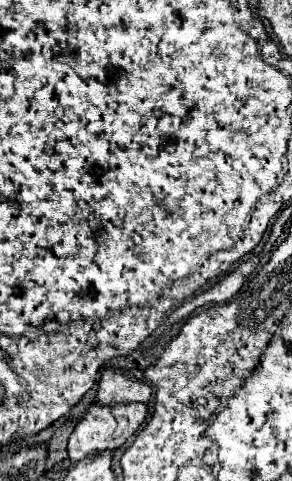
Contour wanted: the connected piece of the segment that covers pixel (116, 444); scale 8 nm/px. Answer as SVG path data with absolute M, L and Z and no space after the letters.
M92 402L92 406L88 408L88 414L76 424L76 428L70 436L70 442L68 442L68 456L70 456L72 464L80 462L88 454L120 448L144 422L146 410L148 410L148 404L112 404L112 406L108 406L108 404Z

